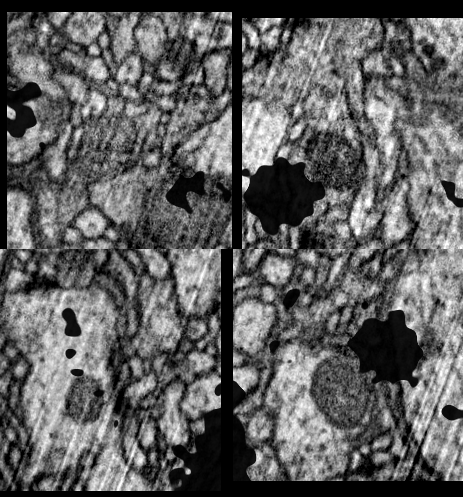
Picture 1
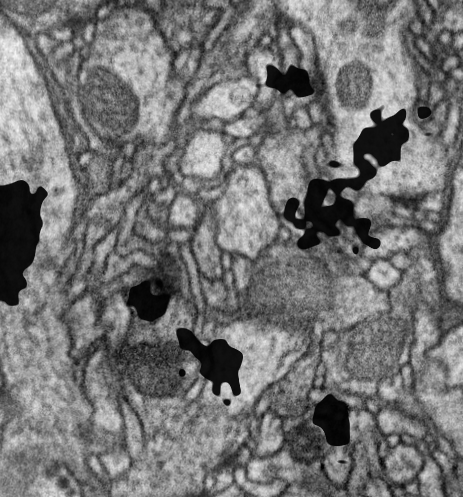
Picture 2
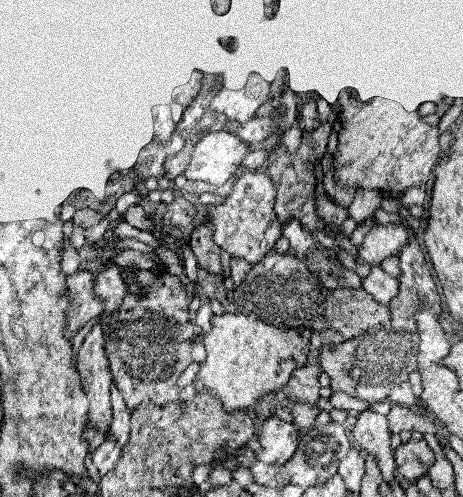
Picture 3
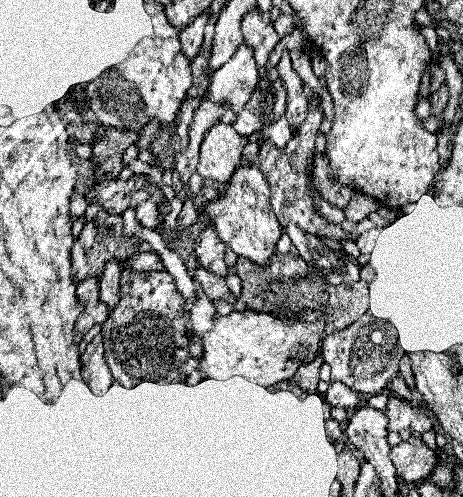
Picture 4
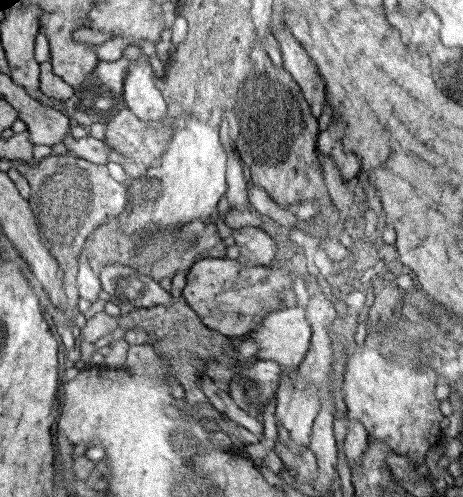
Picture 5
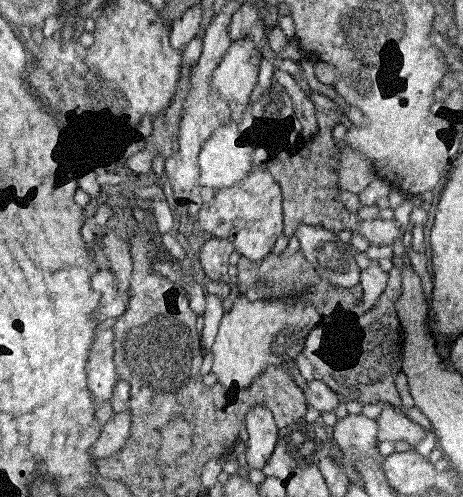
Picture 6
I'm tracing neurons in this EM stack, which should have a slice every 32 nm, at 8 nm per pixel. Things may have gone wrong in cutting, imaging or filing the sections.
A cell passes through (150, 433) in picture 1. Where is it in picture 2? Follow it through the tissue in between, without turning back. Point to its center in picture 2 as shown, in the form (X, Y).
(290, 57)

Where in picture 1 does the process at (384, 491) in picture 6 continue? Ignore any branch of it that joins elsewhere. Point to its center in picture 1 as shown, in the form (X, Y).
(128, 71)

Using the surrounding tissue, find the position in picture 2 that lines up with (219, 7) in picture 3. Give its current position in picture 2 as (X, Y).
(203, 17)

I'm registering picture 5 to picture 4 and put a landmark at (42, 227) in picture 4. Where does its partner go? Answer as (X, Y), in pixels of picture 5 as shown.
(411, 203)

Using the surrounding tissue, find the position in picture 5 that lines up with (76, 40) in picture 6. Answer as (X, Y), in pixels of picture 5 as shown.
(451, 389)

